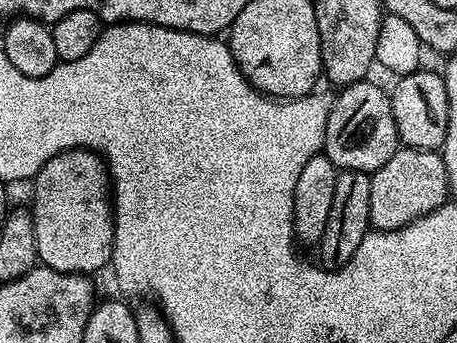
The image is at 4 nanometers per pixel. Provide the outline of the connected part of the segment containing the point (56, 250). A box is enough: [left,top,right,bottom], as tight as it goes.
[30,148,114,276]

